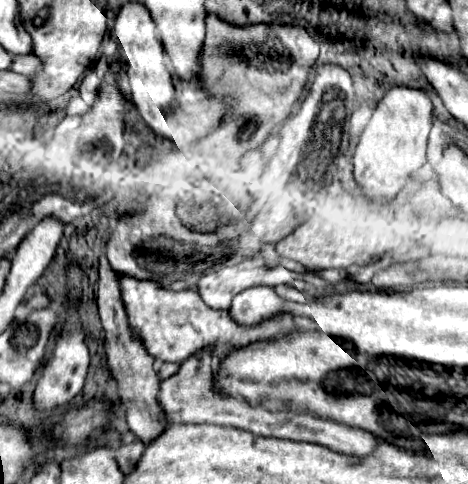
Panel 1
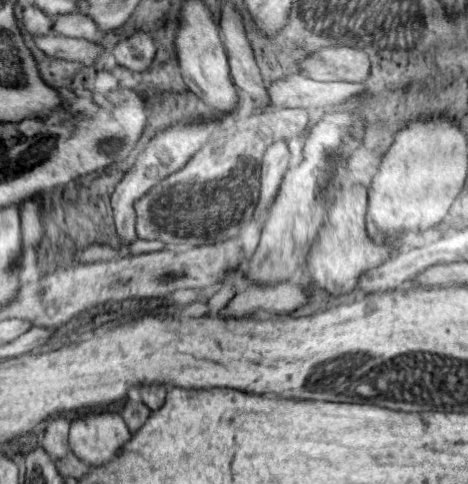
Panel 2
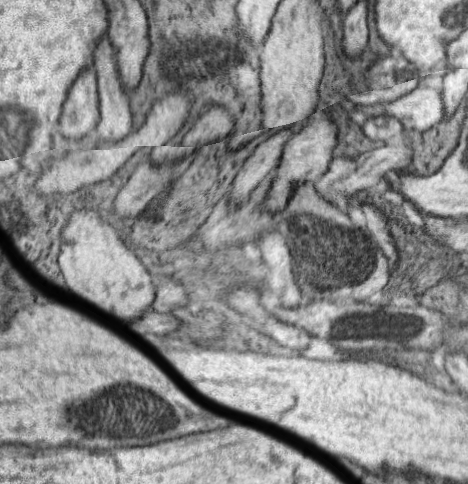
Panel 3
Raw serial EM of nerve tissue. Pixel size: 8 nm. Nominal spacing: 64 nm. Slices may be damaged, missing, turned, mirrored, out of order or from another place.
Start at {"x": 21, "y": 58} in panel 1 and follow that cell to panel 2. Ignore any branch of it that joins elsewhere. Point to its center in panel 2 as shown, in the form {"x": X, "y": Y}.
{"x": 75, "y": 24}

